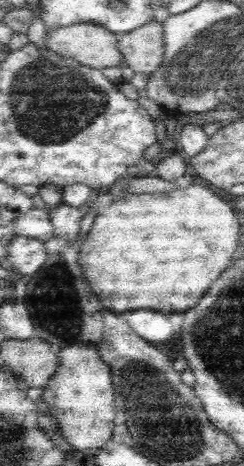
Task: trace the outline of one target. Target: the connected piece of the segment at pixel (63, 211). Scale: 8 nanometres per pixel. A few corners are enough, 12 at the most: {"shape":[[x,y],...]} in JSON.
{"shape":[[64,204],[52,214],[54,235],[61,245],[81,251],[85,207]]}

